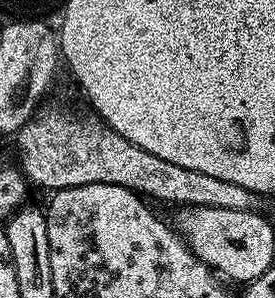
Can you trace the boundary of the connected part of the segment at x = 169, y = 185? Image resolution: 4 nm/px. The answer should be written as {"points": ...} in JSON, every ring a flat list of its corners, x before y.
{"points":[[39,108,16,134,17,164,31,186,43,185,49,191,57,191,84,187,88,183,108,183,131,189,151,202,167,201,174,207,224,207,224,211,259,208,259,194,248,191,248,187,216,179,216,175,203,175,189,167,176,167,176,163,168,163,168,159,160,159,160,155,152,155,144,151,144,147,128,143,124,135,112,131,96,115,46,108]]}

